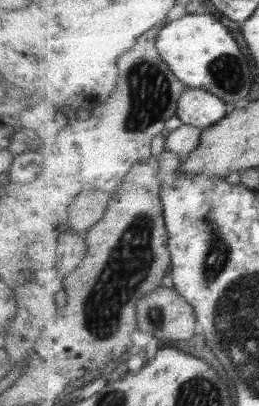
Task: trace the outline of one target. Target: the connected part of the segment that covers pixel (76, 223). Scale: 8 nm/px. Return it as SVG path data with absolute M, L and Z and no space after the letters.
M101 189L83 191L79 197L76 197L77 201L71 205L71 227L75 231L85 233L97 225L103 219L112 198L111 194Z

